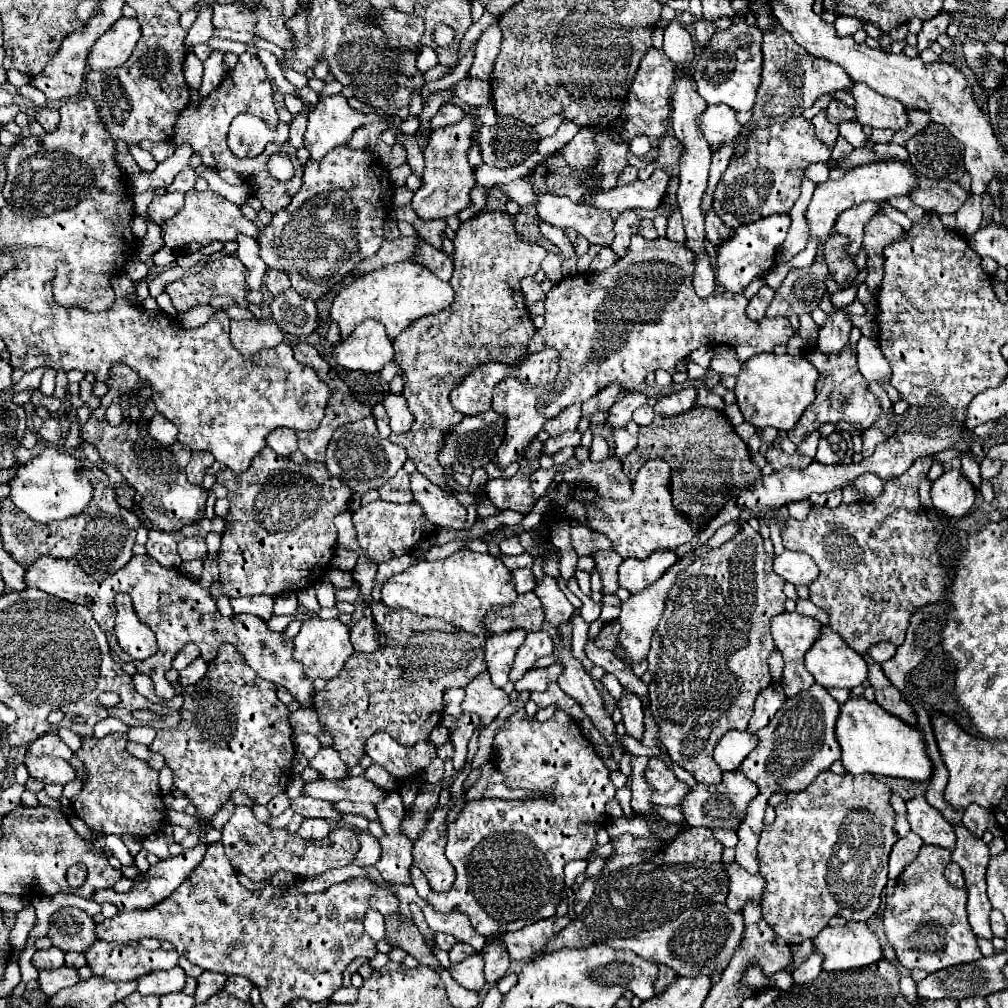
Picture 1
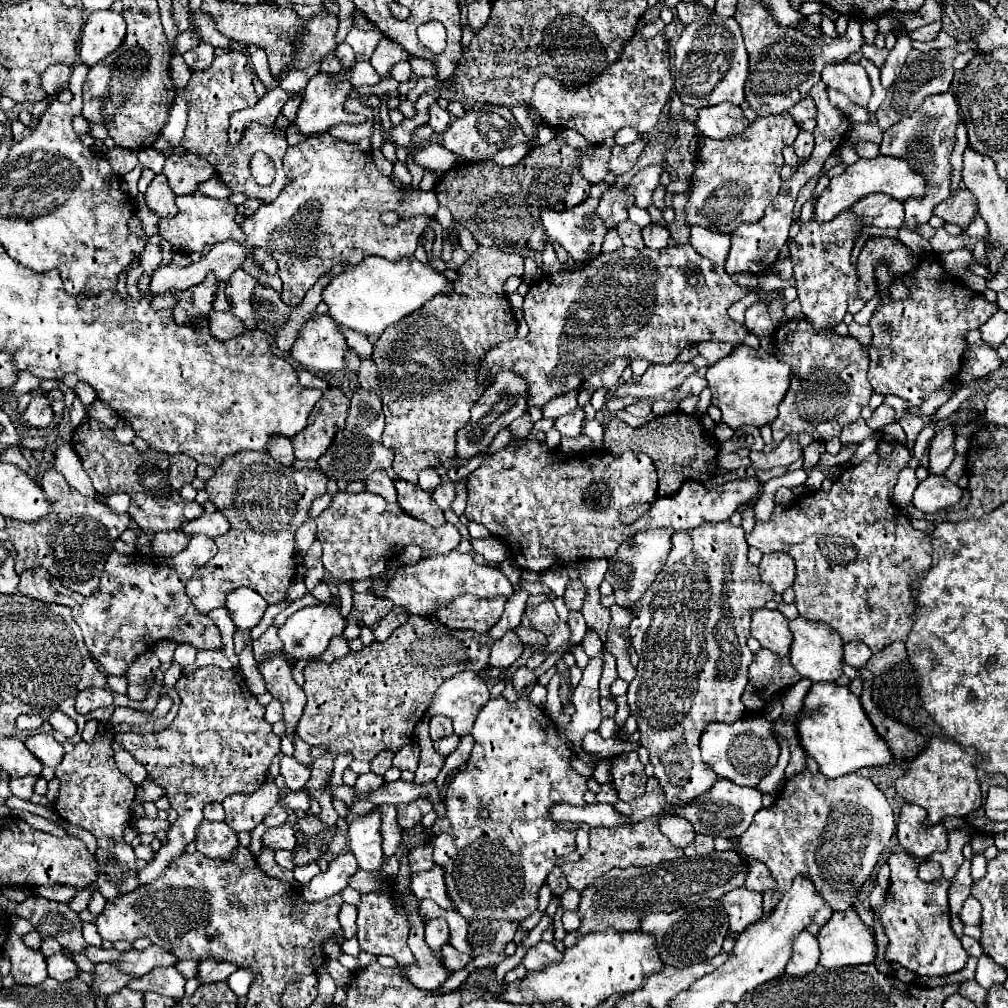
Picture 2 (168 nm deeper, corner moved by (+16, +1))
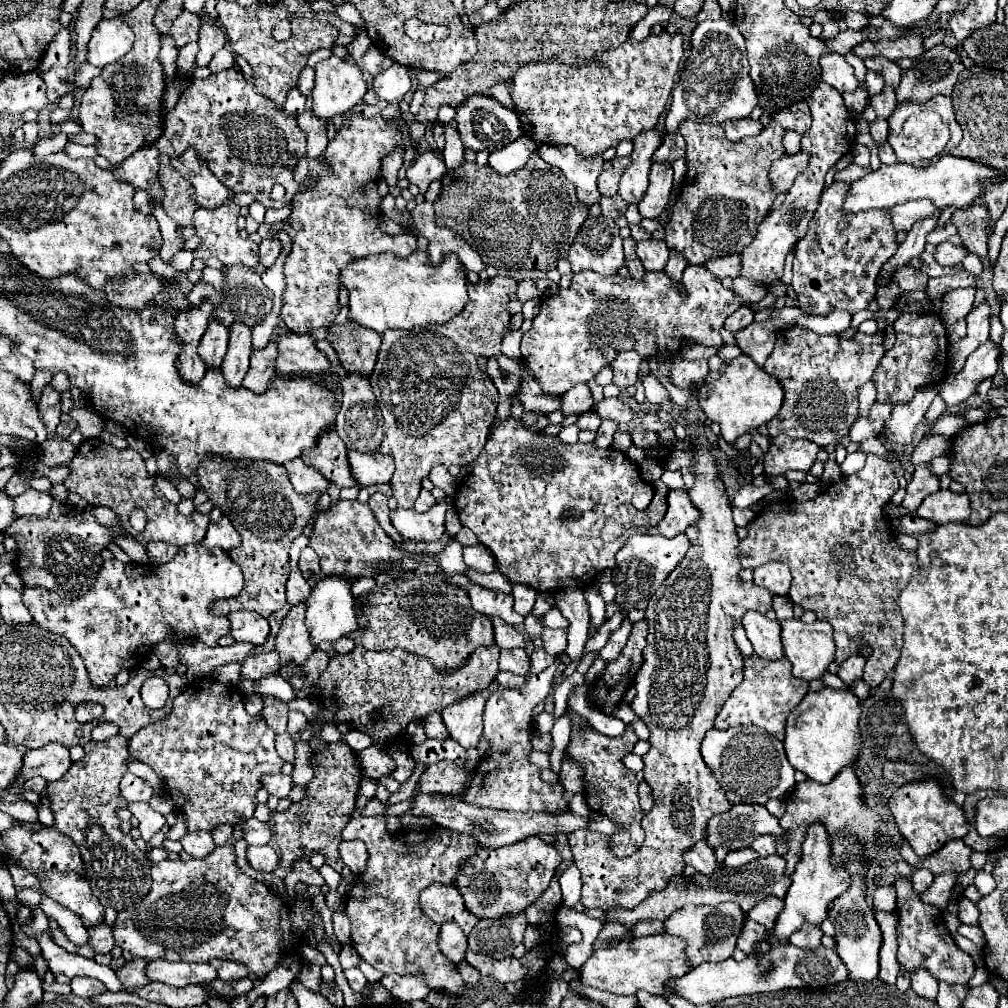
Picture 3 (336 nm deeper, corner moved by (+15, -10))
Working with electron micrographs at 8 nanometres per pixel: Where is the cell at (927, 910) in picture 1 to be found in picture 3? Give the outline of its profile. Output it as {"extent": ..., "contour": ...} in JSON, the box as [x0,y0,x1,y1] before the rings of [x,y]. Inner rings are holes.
{"extent":[893,877,975,985],"contour":[[[897,877],[893,887],[897,889],[897,909],[895,911],[899,917],[899,921],[897,921],[897,935],[899,935],[897,937],[897,941],[899,941],[897,959],[899,959],[899,965],[907,973],[915,973],[919,969],[925,969],[937,981],[967,985],[969,977],[975,971],[975,965],[973,965],[971,957],[955,945],[953,937],[943,921],[941,909],[931,905],[931,903],[921,901],[919,893],[909,883],[909,877]]]}

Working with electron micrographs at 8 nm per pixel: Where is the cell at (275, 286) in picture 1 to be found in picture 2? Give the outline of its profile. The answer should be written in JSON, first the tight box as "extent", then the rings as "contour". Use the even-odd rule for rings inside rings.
{"extent":[252,248,278,274],"contour":[[[254,248],[252,250],[252,256],[254,256],[254,260],[264,268],[264,272],[266,274],[276,274],[278,272],[278,264],[276,264],[276,260],[268,254],[268,252],[264,252],[262,248]]]}

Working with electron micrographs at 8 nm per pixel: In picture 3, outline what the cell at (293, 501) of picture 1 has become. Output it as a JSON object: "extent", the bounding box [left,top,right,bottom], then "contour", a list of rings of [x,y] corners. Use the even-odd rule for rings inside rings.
{"extent":[197,459,319,617],"contour":[[[207,459],[201,463],[197,477],[199,487],[209,495],[209,501],[223,511],[241,535],[241,545],[231,549],[229,555],[243,571],[243,591],[237,597],[213,601],[211,613],[215,617],[227,617],[231,611],[245,609],[269,617],[283,609],[287,603],[285,583],[289,579],[289,547],[313,517],[319,493],[297,493],[289,483],[285,467],[269,461]]]}

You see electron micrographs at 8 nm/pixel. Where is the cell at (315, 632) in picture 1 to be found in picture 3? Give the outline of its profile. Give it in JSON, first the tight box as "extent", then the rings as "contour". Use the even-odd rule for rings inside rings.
{"extent":[305,577,357,645],"contour":[[[325,577],[317,583],[317,587],[311,591],[307,603],[307,613],[305,613],[305,625],[311,635],[311,643],[319,645],[325,641],[337,641],[339,637],[351,635],[357,631],[357,619],[355,619],[355,599],[351,597],[351,581],[341,579],[341,577]]]}

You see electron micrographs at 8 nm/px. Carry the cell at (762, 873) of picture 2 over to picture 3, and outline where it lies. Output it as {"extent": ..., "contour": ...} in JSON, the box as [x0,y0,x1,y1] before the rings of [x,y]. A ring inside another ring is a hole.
{"extent":[747,897,783,929],"contour":[[[767,897],[767,899],[759,901],[747,915],[749,915],[749,919],[753,919],[769,929],[769,927],[773,927],[773,919],[777,919],[781,909],[783,909],[783,899]]]}

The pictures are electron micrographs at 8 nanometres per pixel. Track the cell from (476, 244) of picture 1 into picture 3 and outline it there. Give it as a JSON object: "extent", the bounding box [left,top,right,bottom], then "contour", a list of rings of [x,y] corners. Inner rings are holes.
{"extent":[369,275,517,507],"contour":[[[497,275],[489,281],[479,281],[475,285],[469,285],[467,309],[461,311],[461,315],[455,315],[455,319],[449,319],[447,323],[413,327],[409,331],[389,329],[383,333],[381,351],[369,381],[385,419],[385,439],[379,451],[395,459],[391,489],[399,501],[399,507],[413,507],[413,501],[419,497],[421,491],[421,481],[429,475],[435,465],[463,467],[467,463],[473,463],[485,447],[489,427],[495,421],[499,393],[489,375],[479,369],[477,359],[479,355],[501,355],[501,343],[503,337],[509,333],[511,321],[511,313],[507,311],[509,289],[517,289],[517,281],[511,277]]]}

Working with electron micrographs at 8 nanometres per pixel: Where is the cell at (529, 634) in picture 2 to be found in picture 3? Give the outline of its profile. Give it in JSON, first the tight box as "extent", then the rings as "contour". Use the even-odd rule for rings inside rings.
{"extent":[491,619,529,649],"contour":[[[491,619],[493,627],[495,627],[495,637],[497,637],[497,645],[501,649],[509,649],[509,647],[527,647],[529,641],[525,641],[525,637],[511,625],[501,623],[501,619]]]}

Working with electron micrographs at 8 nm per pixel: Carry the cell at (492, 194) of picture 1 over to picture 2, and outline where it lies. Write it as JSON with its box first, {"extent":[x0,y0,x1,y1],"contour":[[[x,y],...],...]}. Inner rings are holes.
{"extent":[434,138,590,252],"contour":[[[552,138],[544,146],[536,146],[510,168],[496,166],[492,162],[456,164],[438,180],[434,192],[440,206],[452,212],[458,226],[470,230],[480,246],[496,246],[502,252],[530,248],[544,250],[548,240],[544,226],[540,224],[540,208],[574,208],[588,198],[590,182],[574,180],[578,174],[578,152],[560,138]]]}

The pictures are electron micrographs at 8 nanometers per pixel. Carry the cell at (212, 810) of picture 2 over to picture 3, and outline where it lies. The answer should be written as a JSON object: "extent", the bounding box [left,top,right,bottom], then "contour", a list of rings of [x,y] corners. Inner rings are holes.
{"extent":[211,823,233,845],"contour":[[[221,823],[221,825],[217,825],[217,827],[211,831],[211,835],[213,835],[215,843],[217,843],[217,845],[221,845],[221,843],[227,843],[229,835],[233,833],[231,829],[233,829],[233,827],[231,827],[229,823]]]}

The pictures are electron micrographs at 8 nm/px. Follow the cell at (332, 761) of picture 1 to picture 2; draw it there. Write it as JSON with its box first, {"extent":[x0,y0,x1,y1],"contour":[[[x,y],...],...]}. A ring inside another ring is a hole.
{"extent":[280,756,310,790],"contour":[[[284,756],[280,760],[280,774],[284,776],[286,788],[290,788],[290,790],[302,790],[304,784],[308,782],[308,778],[310,778],[310,768],[298,764],[292,756]]]}

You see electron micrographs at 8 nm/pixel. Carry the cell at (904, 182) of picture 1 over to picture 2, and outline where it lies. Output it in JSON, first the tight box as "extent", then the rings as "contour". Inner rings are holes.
{"extent":[814,156,928,222],"contour":[[[876,156],[872,160],[860,158],[856,164],[848,166],[844,174],[836,176],[830,180],[828,188],[824,190],[824,194],[816,200],[814,204],[814,218],[818,222],[828,222],[834,216],[838,216],[840,212],[848,210],[852,204],[856,204],[856,200],[862,200],[864,196],[870,196],[874,192],[882,192],[882,194],[890,194],[896,200],[908,200],[908,198],[924,198],[928,192],[928,182],[924,180],[924,176],[920,176],[918,172],[914,172],[910,168],[910,164],[902,158],[894,158],[894,156]]]}

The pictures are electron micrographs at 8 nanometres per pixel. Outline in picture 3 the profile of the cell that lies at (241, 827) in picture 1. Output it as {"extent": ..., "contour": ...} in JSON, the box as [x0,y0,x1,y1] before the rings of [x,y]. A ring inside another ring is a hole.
{"extent":[181,831,215,859],"contour":[[[209,831],[187,833],[181,839],[181,845],[195,859],[203,859],[203,857],[207,857],[207,855],[211,855],[215,851],[215,841],[213,841],[213,837],[211,837]]]}

